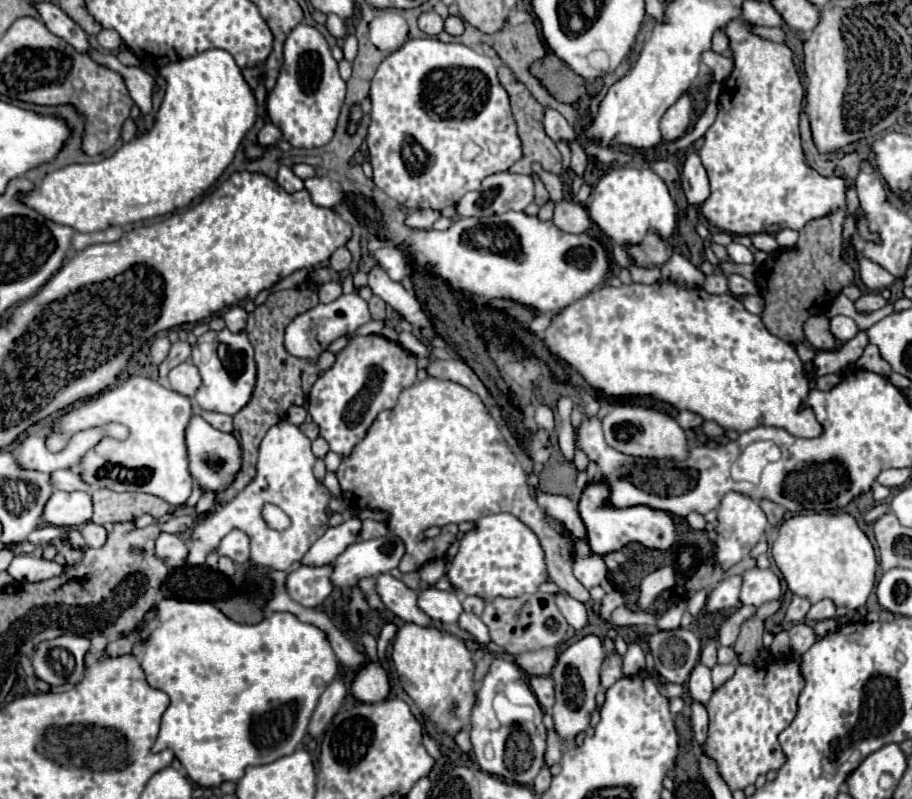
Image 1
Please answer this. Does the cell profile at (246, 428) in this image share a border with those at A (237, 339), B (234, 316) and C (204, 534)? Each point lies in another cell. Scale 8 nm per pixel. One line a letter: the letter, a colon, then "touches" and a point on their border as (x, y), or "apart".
A: touches (256, 372)
B: touches (246, 322)
C: touches (255, 463)

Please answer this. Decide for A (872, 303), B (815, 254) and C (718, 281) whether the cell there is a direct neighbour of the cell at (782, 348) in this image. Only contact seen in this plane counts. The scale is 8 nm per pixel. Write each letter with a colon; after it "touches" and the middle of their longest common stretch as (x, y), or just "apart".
A: apart
B: touches (773, 333)
C: touches (713, 293)

